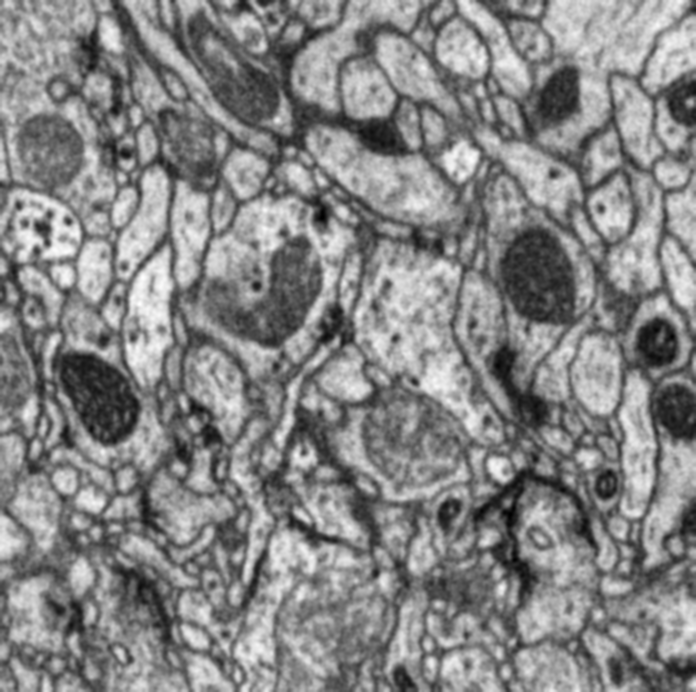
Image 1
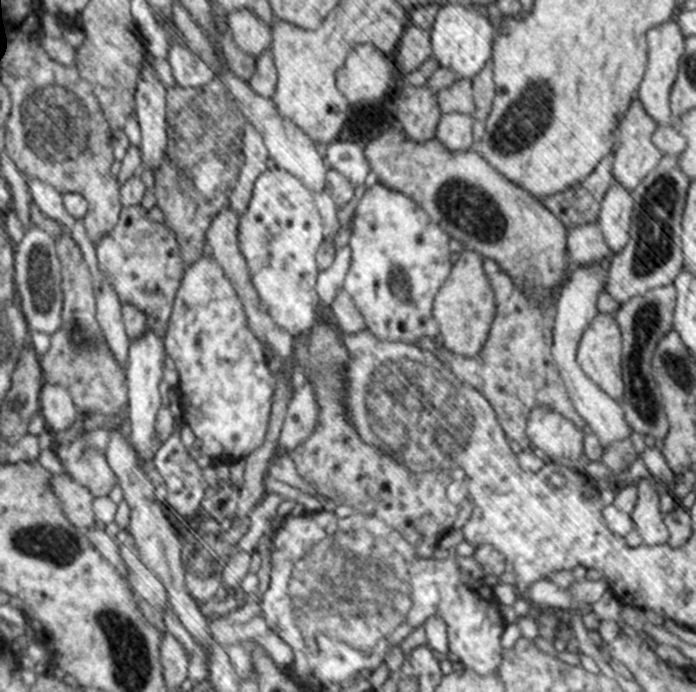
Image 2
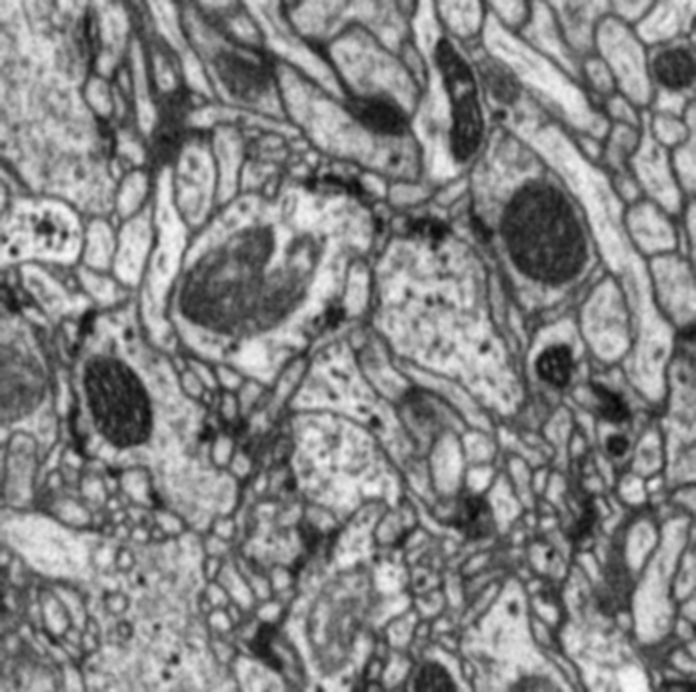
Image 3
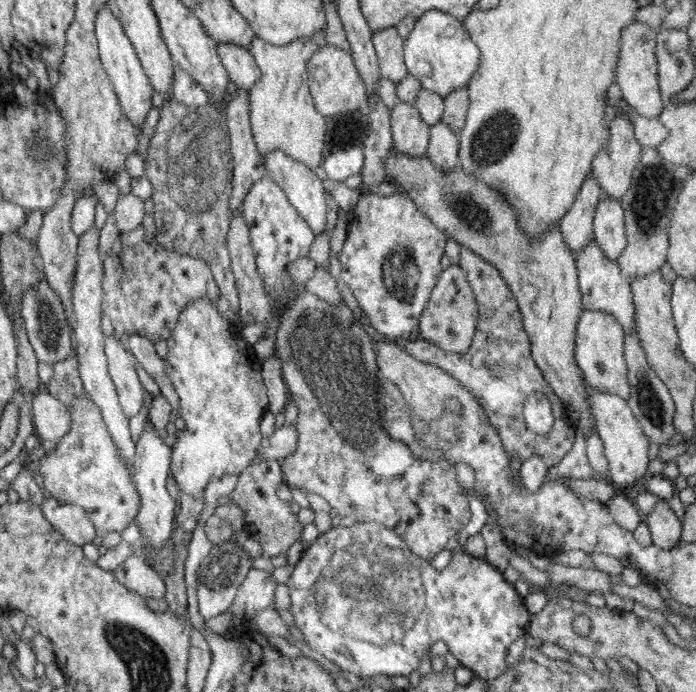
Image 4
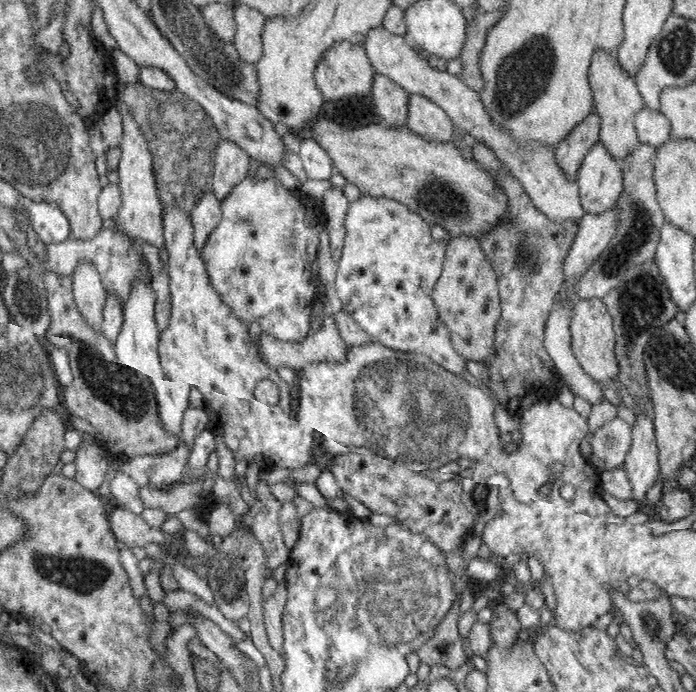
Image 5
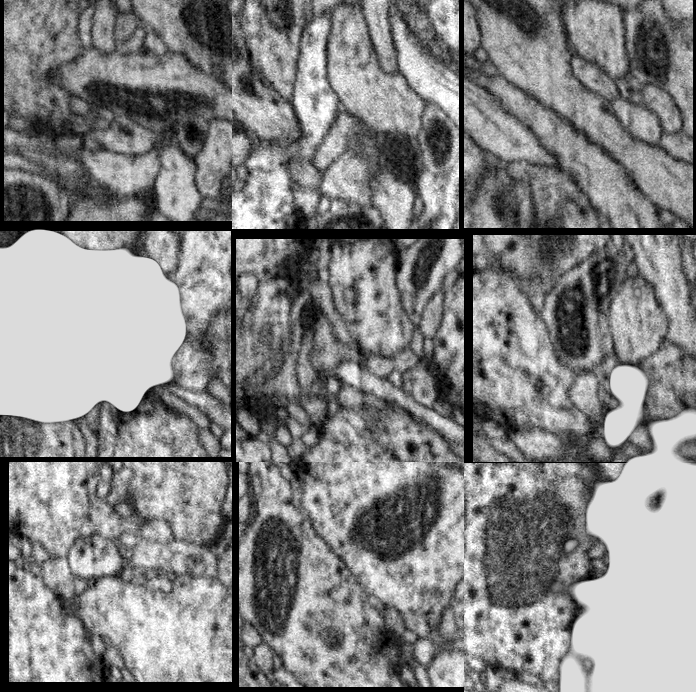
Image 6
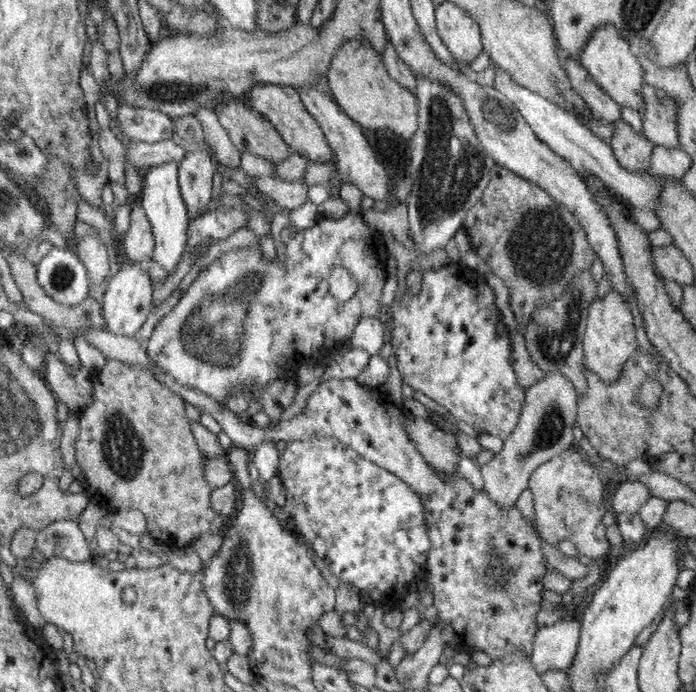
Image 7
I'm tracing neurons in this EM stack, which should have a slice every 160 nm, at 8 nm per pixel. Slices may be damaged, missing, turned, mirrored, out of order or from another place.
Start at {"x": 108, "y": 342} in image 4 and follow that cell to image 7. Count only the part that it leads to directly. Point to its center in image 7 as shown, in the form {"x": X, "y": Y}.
{"x": 93, "y": 252}

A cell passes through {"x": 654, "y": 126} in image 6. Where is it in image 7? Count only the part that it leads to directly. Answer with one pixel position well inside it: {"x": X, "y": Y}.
{"x": 634, "y": 150}

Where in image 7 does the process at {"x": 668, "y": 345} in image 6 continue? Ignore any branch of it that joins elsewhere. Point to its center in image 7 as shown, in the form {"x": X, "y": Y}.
{"x": 620, "y": 430}

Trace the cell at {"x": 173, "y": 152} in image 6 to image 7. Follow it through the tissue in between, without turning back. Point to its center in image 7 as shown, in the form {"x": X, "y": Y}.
{"x": 162, "y": 199}

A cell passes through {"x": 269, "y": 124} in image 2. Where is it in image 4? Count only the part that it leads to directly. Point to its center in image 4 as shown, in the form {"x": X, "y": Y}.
{"x": 305, "y": 192}

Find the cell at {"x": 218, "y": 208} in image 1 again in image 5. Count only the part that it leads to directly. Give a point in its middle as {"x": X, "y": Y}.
{"x": 205, "y": 219}

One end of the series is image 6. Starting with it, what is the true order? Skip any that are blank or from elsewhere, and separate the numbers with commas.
6, 7, 3, 1, 5, 2, 4

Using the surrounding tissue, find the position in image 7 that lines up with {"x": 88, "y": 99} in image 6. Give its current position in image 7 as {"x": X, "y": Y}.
{"x": 80, "y": 89}

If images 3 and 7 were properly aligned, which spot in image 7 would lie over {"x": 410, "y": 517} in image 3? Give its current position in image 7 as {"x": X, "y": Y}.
{"x": 413, "y": 551}

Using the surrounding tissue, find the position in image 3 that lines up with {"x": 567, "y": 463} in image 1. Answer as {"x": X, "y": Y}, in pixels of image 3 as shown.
{"x": 582, "y": 428}

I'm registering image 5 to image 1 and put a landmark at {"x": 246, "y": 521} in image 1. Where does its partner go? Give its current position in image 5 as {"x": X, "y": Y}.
{"x": 278, "y": 510}

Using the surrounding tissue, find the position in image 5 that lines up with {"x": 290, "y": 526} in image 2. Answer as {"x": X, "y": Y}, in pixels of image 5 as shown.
{"x": 316, "y": 539}

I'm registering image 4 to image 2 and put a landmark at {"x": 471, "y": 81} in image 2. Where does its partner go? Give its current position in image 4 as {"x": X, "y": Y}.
{"x": 456, "y": 80}

